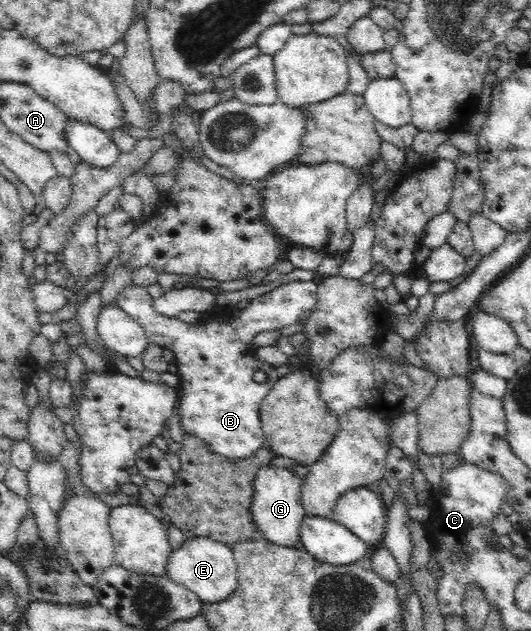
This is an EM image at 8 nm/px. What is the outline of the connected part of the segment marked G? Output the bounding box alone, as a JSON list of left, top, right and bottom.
[249,465,305,547]

